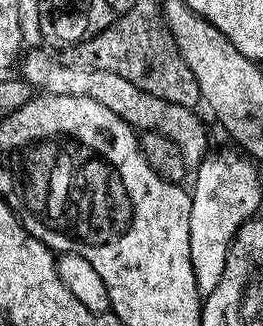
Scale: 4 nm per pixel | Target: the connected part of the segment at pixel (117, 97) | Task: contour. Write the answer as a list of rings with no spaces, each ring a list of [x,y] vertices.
[[[28,50],[28,53],[25,51],[19,61],[18,68],[20,66],[19,75],[22,79],[37,93],[49,96],[94,98],[94,102],[102,102],[102,106],[114,110],[114,114],[118,114],[118,118],[122,118],[126,123],[132,125],[133,129],[143,130],[144,132],[161,132],[166,138],[170,138],[171,141],[178,145],[178,149],[181,150],[182,157],[188,166],[196,166],[203,158],[209,155],[208,132],[204,129],[203,122],[195,116],[197,113],[193,109],[171,104],[162,98],[154,98],[154,94],[146,94],[146,90],[138,90],[138,86],[134,86],[134,82],[126,82],[126,78],[122,78],[118,74],[110,74],[110,70],[86,70],[82,66],[66,66],[51,51],[36,51],[40,50]]]

